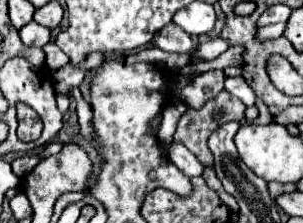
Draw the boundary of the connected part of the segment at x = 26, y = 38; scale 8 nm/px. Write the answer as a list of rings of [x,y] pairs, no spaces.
[[[31,21],[31,23],[27,23],[25,27],[21,27],[19,29],[19,35],[21,35],[21,41],[25,43],[25,45],[29,45],[29,47],[43,47],[43,45],[47,45],[49,43],[49,29],[45,29],[43,25],[39,25],[39,23],[35,23],[35,21]]]

